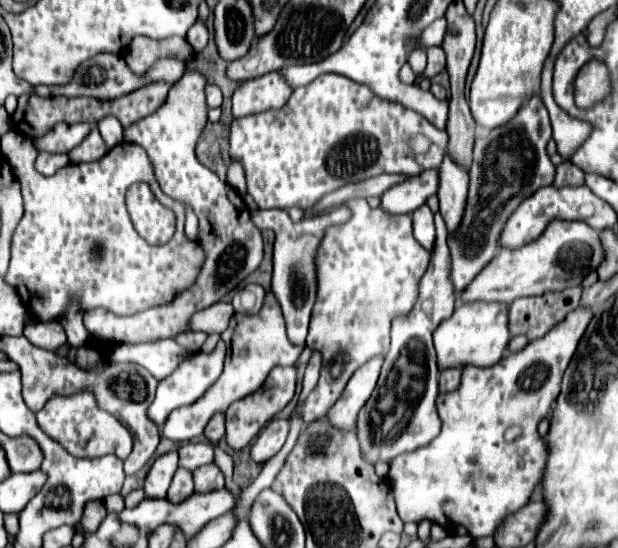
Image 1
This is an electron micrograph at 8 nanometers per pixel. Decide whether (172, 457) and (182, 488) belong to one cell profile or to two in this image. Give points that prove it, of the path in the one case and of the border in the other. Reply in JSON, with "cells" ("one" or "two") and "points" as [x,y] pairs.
{"cells":"two","points":[[165,498],[166,493],[168,492],[170,485],[172,484],[172,479],[174,478],[174,475],[176,474],[176,471],[179,468]]}

